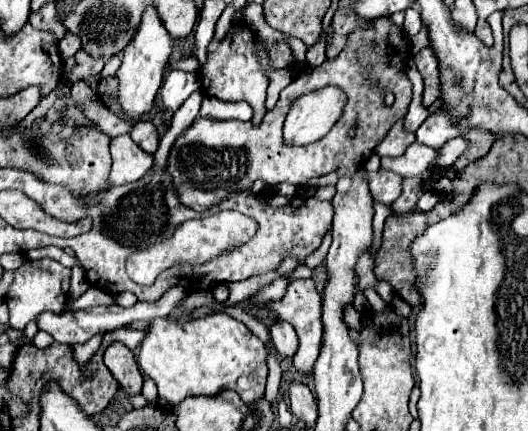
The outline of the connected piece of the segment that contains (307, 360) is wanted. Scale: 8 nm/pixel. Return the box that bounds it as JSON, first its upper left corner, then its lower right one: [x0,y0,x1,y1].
[269,279,321,375]

